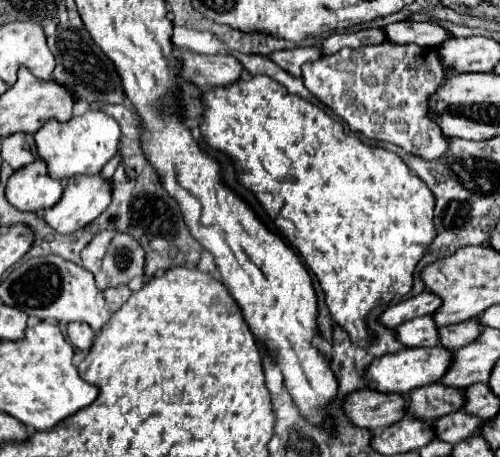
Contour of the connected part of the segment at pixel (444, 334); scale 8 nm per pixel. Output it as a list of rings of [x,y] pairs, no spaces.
[[[468,319],[464,323],[448,325],[448,327],[440,327],[440,345],[448,351],[456,351],[456,349],[476,341],[480,331],[482,329],[476,319]]]

